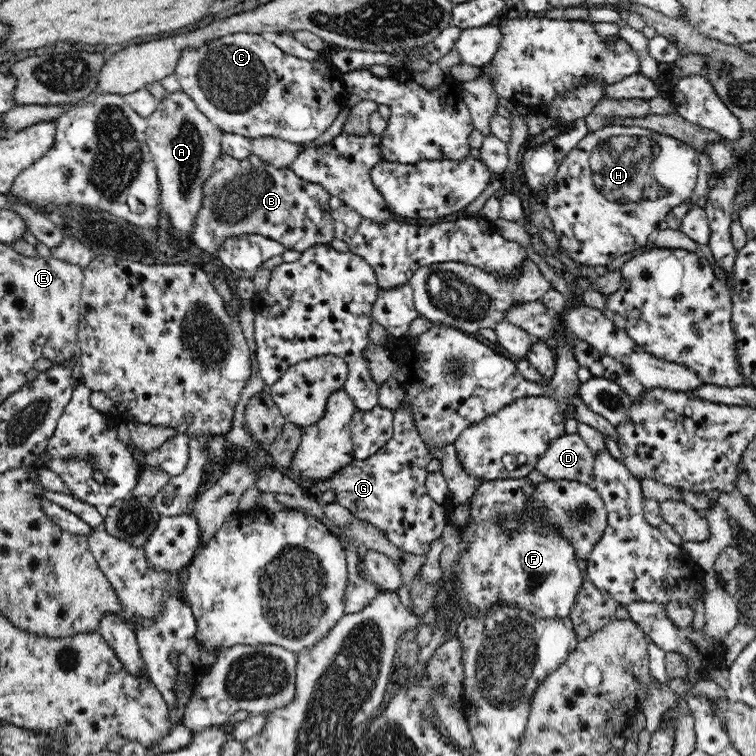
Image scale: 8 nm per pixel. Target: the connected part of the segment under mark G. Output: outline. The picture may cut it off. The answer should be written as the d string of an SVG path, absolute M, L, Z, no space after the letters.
M404 402L398 410L393 410L393 414L393 436L377 453L362 460L354 458L328 478L324 480L318 478L313 485L319 492L332 492L335 504L345 506L355 518L378 528L394 546L416 556L425 556L432 542L442 536L448 523L449 511L446 510L446 506L437 503L428 494L426 466L430 464L432 458L426 443L418 433L413 405Z

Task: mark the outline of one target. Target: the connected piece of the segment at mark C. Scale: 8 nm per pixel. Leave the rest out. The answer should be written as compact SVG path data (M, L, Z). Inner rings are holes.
M230 34L198 50L184 50L175 74L181 90L223 133L248 139L274 137L298 144L314 140L348 102L340 69L286 54L260 34Z

